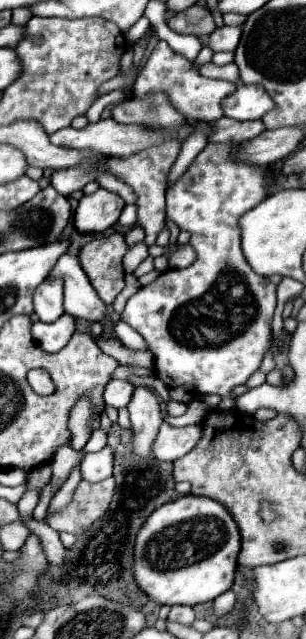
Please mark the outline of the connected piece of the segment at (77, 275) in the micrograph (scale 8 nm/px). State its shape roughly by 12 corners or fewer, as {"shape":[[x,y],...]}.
{"shape":[[59,257],[47,279],[61,279],[65,313],[99,321],[105,303],[77,257]]}

